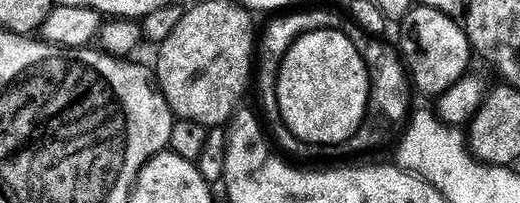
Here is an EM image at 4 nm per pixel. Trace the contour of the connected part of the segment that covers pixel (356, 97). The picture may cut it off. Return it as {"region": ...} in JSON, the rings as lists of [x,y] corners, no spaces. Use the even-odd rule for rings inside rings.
{"region":[[[340,28],[303,34],[282,61],[277,97],[280,120],[306,146],[344,146],[354,140],[369,106],[369,72],[355,43]]]}

